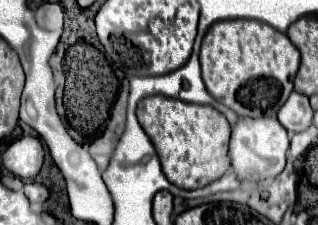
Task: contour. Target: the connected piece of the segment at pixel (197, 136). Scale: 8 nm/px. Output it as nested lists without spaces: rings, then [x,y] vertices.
[[[151,95],[139,101],[137,119],[143,131],[153,141],[161,159],[163,173],[173,185],[181,189],[199,189],[217,181],[229,171],[231,125],[211,105],[193,105],[163,95],[155,95],[155,97]]]

